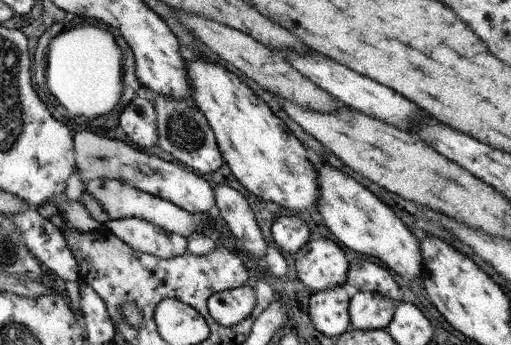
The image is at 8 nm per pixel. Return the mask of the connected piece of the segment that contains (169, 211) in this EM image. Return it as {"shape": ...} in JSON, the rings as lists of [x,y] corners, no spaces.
{"shape":[[[101,178],[86,183],[87,193],[92,194],[102,205],[104,211],[110,216],[110,220],[120,220],[123,218],[139,218],[165,231],[170,231],[186,237],[186,239],[195,232],[203,232],[203,225],[206,222],[214,223],[214,218],[206,214],[190,214],[184,209],[173,205],[164,199],[149,195],[144,191],[139,191],[128,183]]]}

